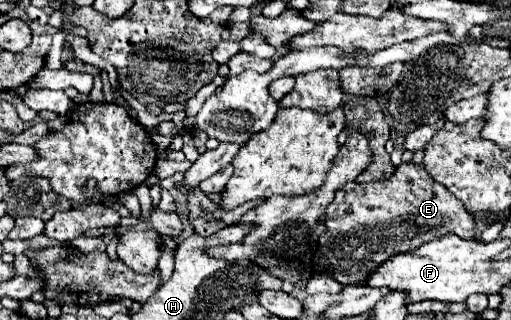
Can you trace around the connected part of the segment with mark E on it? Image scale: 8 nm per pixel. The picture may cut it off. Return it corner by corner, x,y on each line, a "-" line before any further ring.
402,162
388,180
380,182
348,182
344,188
336,192
334,202
326,208
326,232
318,240
318,248
314,252
314,276
328,274
338,280
342,286
364,286
368,276
376,272
380,264
384,264
390,256
416,250
422,244
442,238
446,234
456,234
462,238
472,238
474,224
472,214
452,196
442,184
434,182
432,176
426,172
424,164

